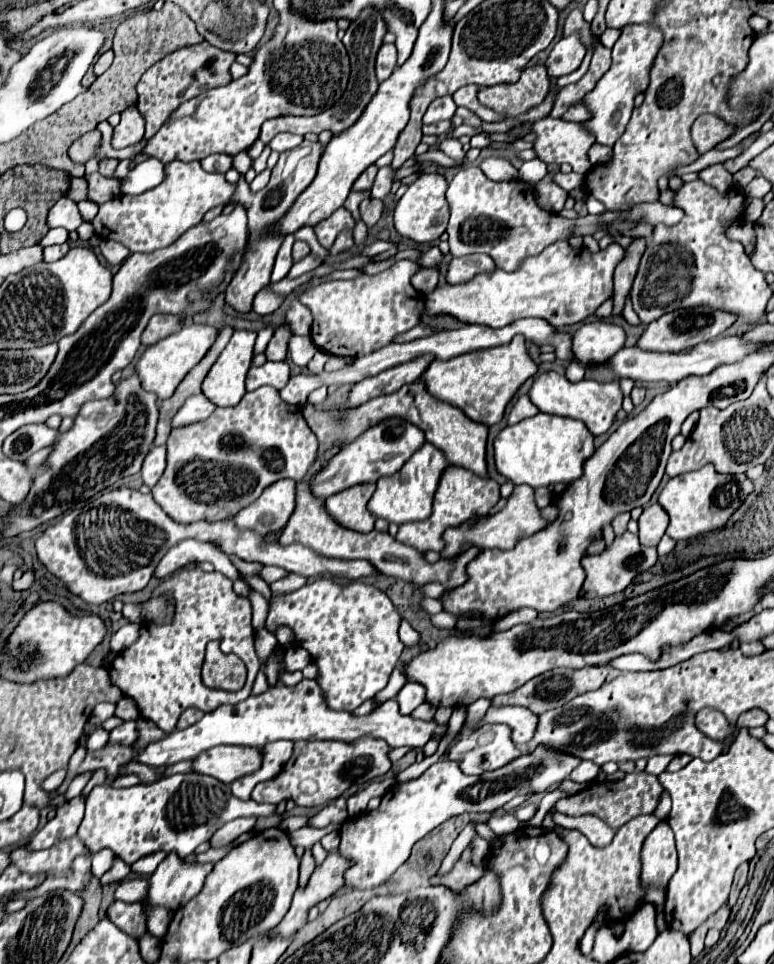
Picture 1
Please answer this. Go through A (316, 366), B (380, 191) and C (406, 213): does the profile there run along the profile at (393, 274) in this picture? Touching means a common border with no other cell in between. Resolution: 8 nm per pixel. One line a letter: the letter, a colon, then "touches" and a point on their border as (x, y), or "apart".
A: touches (326, 351)
B: apart
C: apart

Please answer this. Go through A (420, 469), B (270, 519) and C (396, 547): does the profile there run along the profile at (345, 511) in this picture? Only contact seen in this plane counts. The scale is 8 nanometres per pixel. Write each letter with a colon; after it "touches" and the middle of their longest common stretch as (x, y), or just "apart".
A: touches (367, 503)
B: apart
C: touches (340, 523)

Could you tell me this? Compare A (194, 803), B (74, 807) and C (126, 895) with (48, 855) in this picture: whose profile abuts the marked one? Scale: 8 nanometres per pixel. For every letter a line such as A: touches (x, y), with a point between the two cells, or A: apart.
A: touches (84, 844)
B: touches (50, 846)
C: apart

